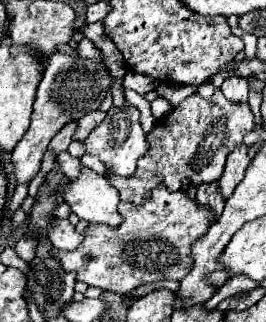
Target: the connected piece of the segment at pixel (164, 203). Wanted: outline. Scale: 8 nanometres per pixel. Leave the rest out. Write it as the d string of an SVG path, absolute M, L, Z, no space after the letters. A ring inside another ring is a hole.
M159 185L141 205L121 203L119 213L123 223L117 229L107 225L89 225L85 241L75 251L53 249L65 271L75 271L77 281L113 293L131 293L139 285L157 283L163 279L181 281L193 267L191 245L205 235L211 225L209 209L199 207L183 191L171 193Z

